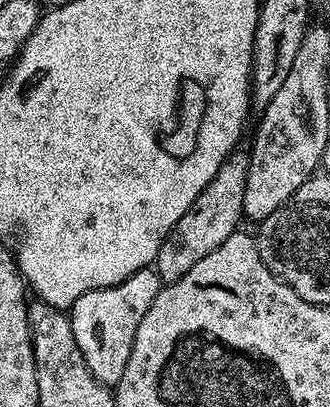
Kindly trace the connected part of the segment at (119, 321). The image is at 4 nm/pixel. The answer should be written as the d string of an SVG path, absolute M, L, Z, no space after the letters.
M146 268L123 280L120 286L92 290L73 302L68 315L71 332L75 332L75 344L79 344L79 352L83 352L91 376L104 386L116 387L123 376L135 332L139 332L139 323L147 316L147 308L151 308L155 296L159 296L162 285L156 269Z

